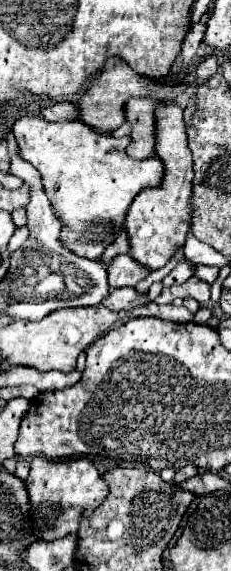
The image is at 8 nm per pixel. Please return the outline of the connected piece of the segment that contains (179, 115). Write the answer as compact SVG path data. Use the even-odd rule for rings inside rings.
M161 100L155 108L155 150L153 156L163 162L165 176L161 186L141 190L125 216L125 230L129 236L129 256L147 270L163 268L171 256L185 246L185 238L191 226L191 196L193 196L193 158L187 148L183 106L175 100Z

